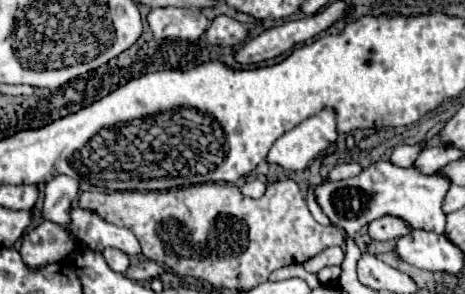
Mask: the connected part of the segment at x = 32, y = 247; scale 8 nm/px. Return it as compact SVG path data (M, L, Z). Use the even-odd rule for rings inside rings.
M44 222L32 232L24 234L20 256L28 268L40 270L44 264L56 264L72 254L74 240L68 234L66 228L60 228L60 224Z

